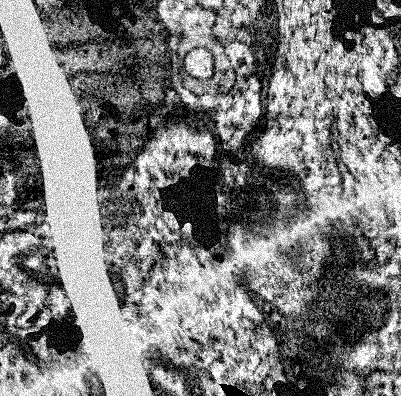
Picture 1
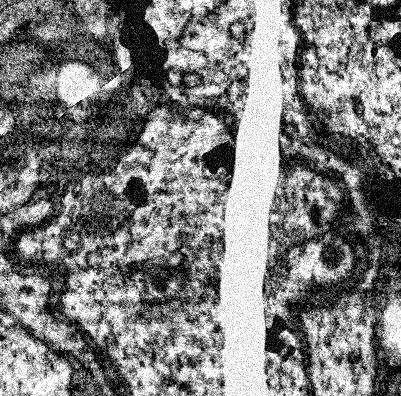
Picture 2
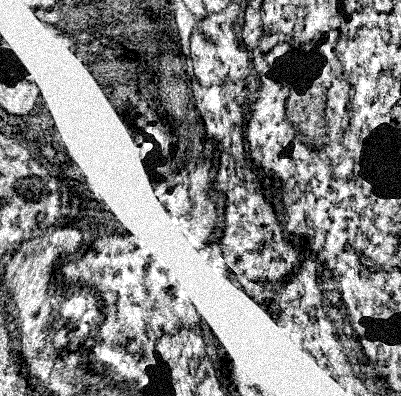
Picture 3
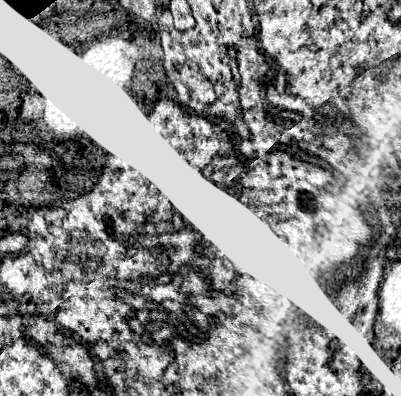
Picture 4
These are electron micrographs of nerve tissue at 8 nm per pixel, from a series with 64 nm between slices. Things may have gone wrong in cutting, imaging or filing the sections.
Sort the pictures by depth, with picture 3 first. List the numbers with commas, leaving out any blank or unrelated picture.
3, 1, 2, 4

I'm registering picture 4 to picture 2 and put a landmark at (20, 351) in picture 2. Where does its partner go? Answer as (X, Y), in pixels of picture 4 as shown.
(23, 360)

